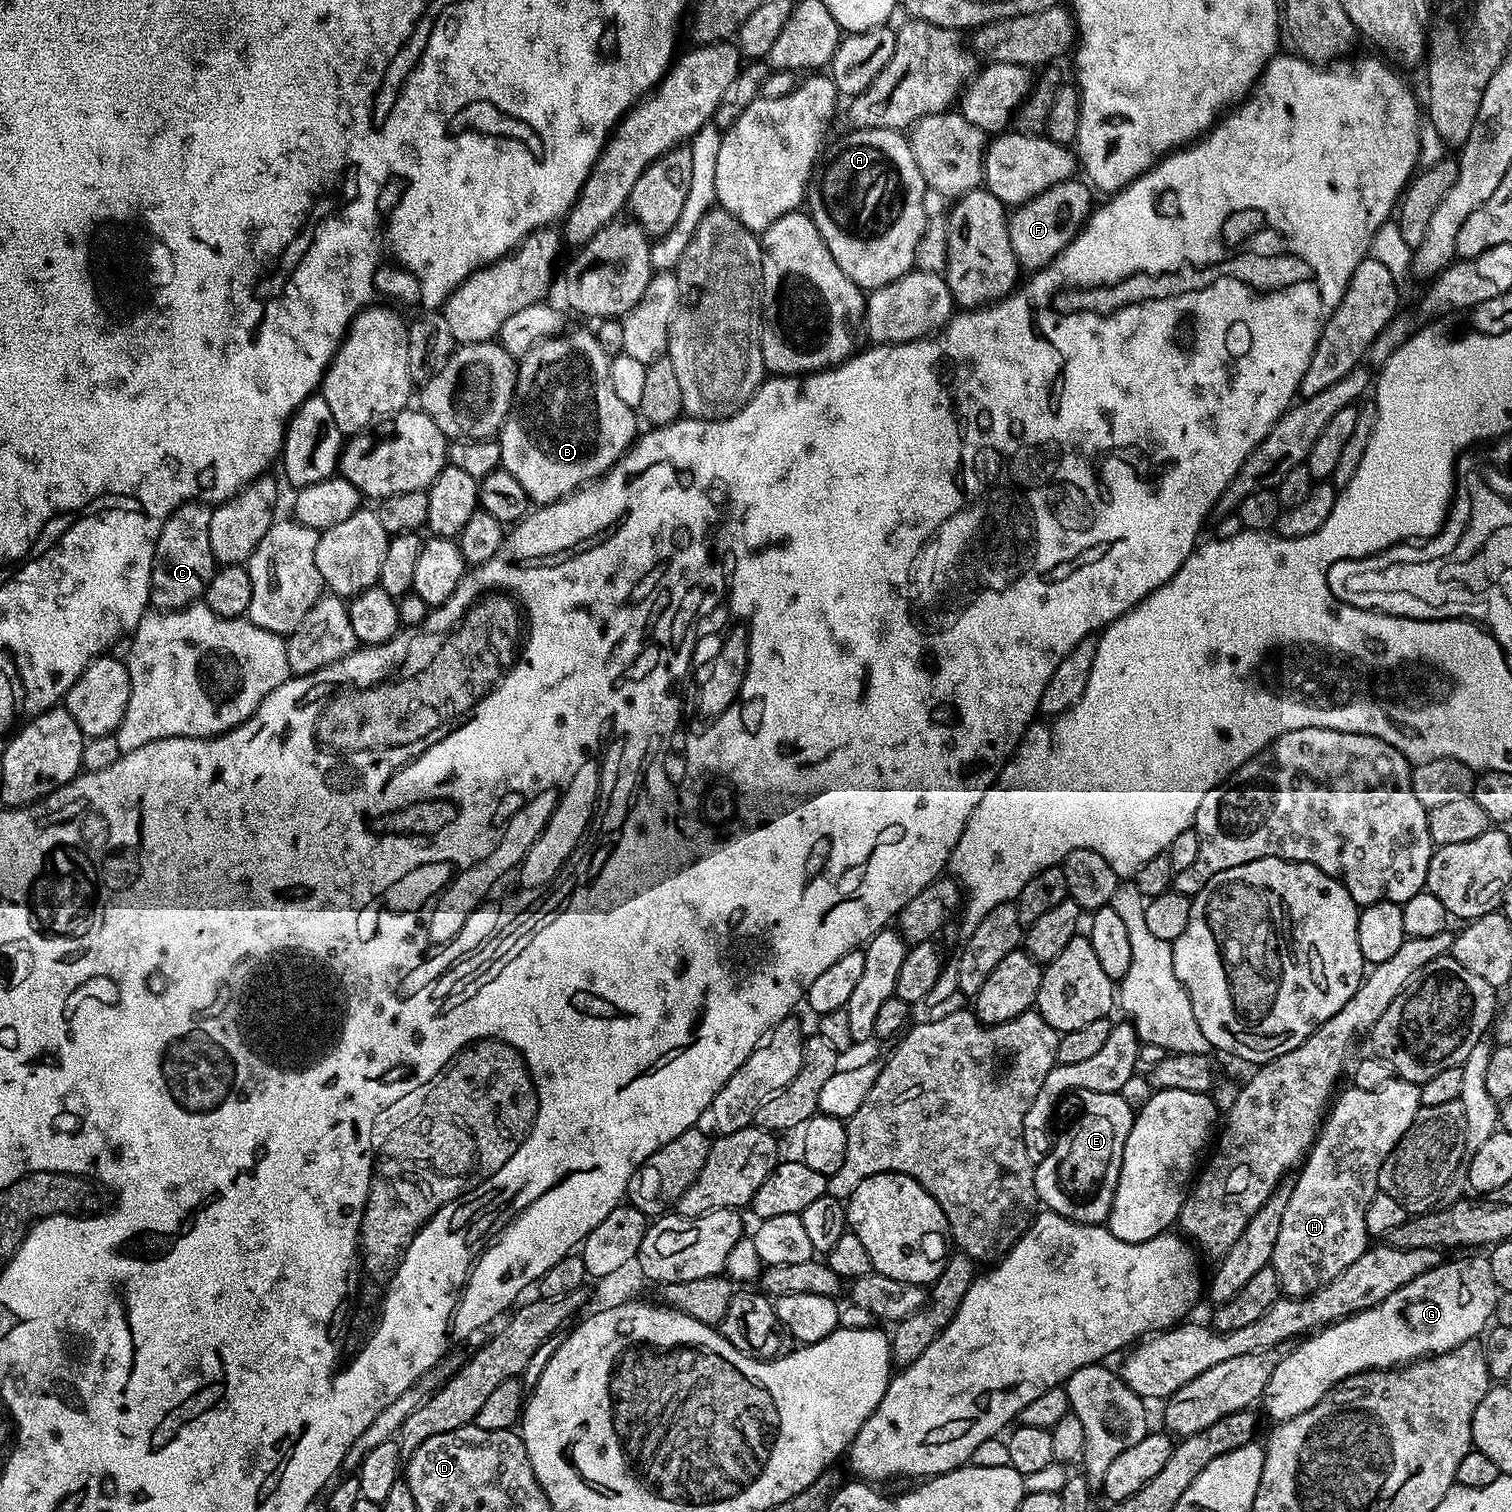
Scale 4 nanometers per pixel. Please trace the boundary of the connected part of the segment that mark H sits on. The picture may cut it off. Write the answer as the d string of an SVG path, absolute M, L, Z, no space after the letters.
M1399 1078L1387 1080L1374 1090L1348 1086L1339 1096L1340 1093L1327 1109L1322 1127L1299 1169L1300 1177L1292 1184L1290 1202L1286 1202L1286 1214L1282 1214L1282 1227L1278 1230L1278 1242L1274 1242L1270 1267L1278 1274L1280 1291L1284 1296L1306 1296L1330 1282L1330 1278L1338 1278L1350 1262L1362 1258L1364 1251L1370 1247L1366 1210L1377 1194L1382 1162L1386 1162L1402 1134L1410 1130L1410 1122L1414 1122L1422 1107L1420 1085Z

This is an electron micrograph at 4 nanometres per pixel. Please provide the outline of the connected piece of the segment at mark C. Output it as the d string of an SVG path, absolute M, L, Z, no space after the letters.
M203 502L181 504L162 526L152 559L150 604L156 610L187 608L203 597L210 578L218 567L210 550L212 508Z

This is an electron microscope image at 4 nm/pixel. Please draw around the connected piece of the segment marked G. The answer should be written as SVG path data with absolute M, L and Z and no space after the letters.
M1456 1260L1453 1264L1442 1262L1437 1268L1429 1270L1426 1282L1411 1280L1406 1282L1390 1298L1378 1302L1374 1307L1321 1328L1301 1339L1297 1348L1293 1347L1278 1362L1274 1374L1270 1374L1270 1382L1266 1382L1266 1390L1262 1397L1262 1405L1268 1411L1272 1422L1289 1420L1318 1403L1330 1389L1336 1387L1346 1378L1359 1372L1371 1372L1397 1366L1407 1366L1413 1360L1425 1356L1436 1356L1439 1352L1449 1352L1459 1344L1467 1344L1477 1339L1480 1331L1485 1331L1487 1320L1493 1319L1496 1310L1498 1289L1494 1282L1494 1274L1490 1274L1487 1263L1463 1264Z

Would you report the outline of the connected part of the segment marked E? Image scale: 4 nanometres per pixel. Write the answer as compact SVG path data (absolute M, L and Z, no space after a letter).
M1079 1090L1078 1098L1080 1101L1076 1104L1076 1117L1072 1120L1072 1125L1065 1130L1064 1133L1055 1137L1052 1151L1046 1154L1046 1158L1042 1158L1040 1164L1035 1165L1036 1170L1036 1198L1037 1201L1047 1211L1057 1212L1058 1215L1064 1216L1068 1220L1073 1220L1075 1224L1098 1224L1103 1225L1108 1219L1110 1210L1112 1209L1112 1203L1114 1202L1114 1194L1116 1193L1116 1187L1118 1186L1118 1178L1120 1177L1120 1171L1122 1170L1122 1158L1124 1157L1124 1151L1126 1150L1126 1138L1130 1134L1132 1129L1132 1122L1134 1119L1134 1110L1126 1102L1126 1098L1122 1098L1118 1092L1099 1092L1098 1090Z

